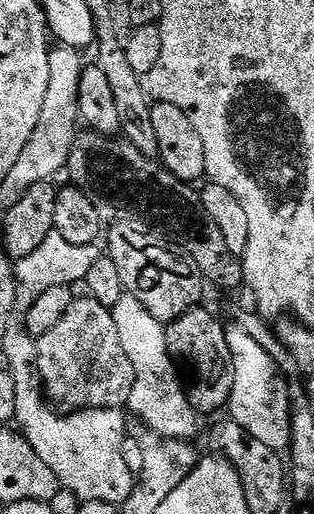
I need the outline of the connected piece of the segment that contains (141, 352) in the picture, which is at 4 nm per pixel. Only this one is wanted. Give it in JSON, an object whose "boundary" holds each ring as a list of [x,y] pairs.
{"boundary":[[[128,292],[117,298],[117,302],[111,307],[111,313],[113,323],[117,326],[117,338],[121,338],[125,354],[129,354],[129,362],[135,375],[126,407],[131,408],[133,415],[143,419],[148,433],[166,440],[190,441],[191,435],[199,428],[200,417],[189,402],[176,364],[171,361],[165,342],[167,330],[164,321],[153,318],[153,314],[149,314],[149,310],[145,310],[145,306],[141,306],[141,302],[137,302],[137,298],[133,298],[133,294]]]}

